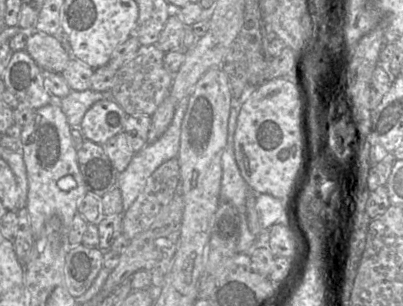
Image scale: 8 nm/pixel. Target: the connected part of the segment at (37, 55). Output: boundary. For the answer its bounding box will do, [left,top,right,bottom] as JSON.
[25,32,72,74]

